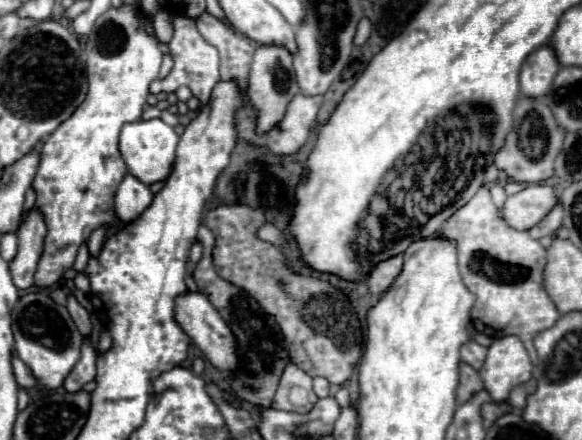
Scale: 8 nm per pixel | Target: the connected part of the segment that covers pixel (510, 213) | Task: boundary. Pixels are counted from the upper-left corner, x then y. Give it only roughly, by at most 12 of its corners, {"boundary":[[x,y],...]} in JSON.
{"boundary":[[528,185],[506,199],[500,217],[530,229],[556,205],[552,187]]}

